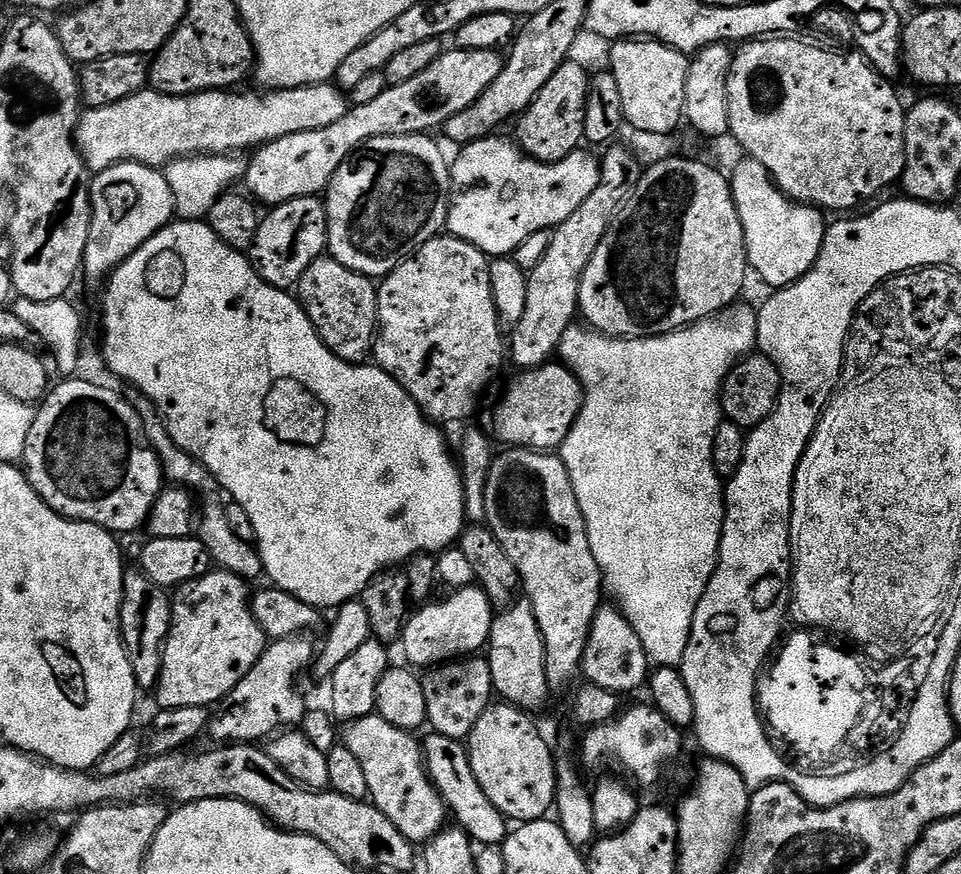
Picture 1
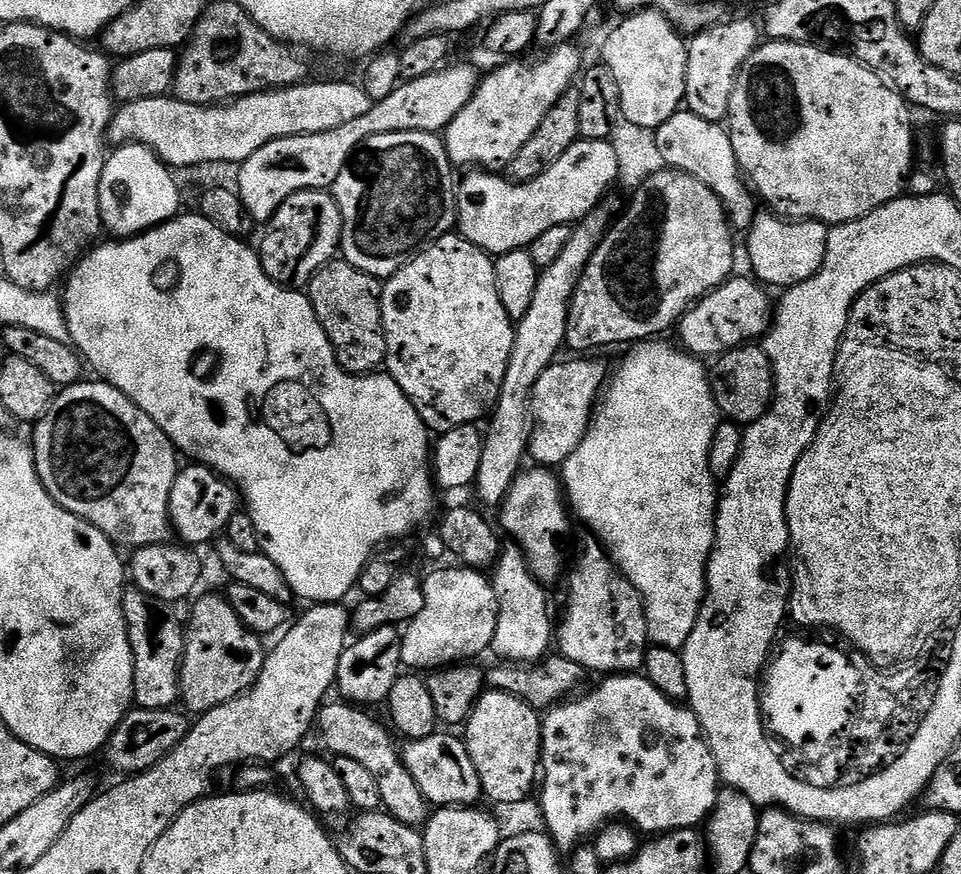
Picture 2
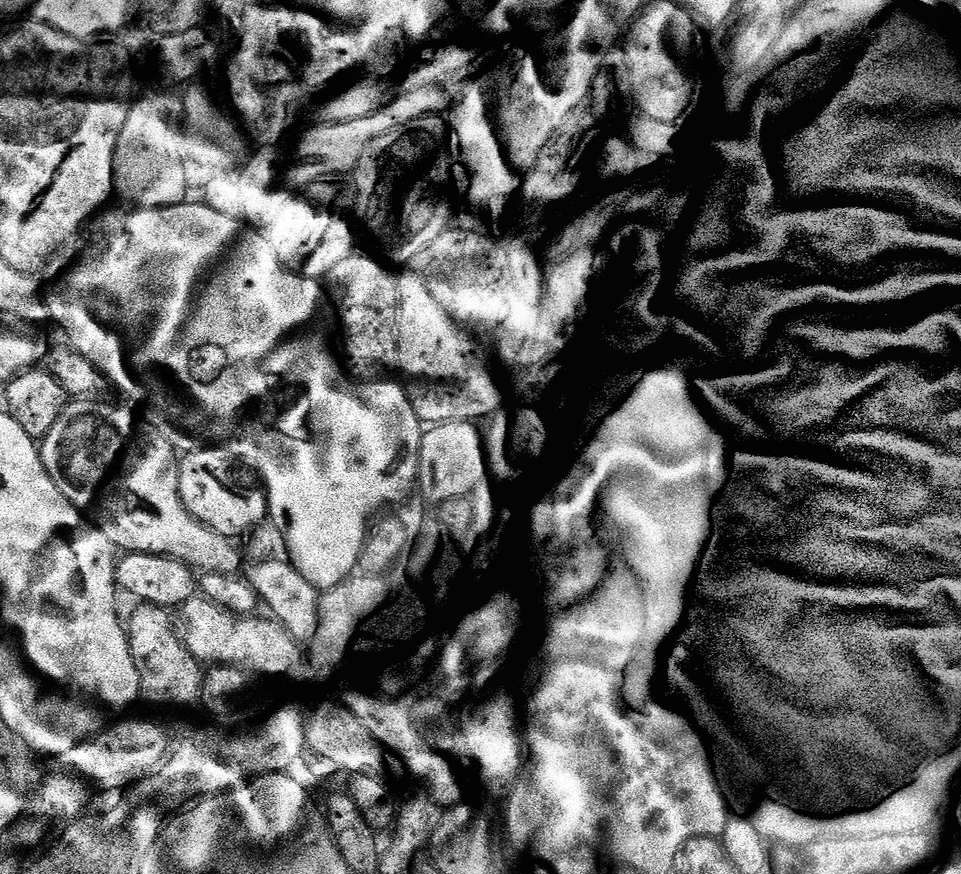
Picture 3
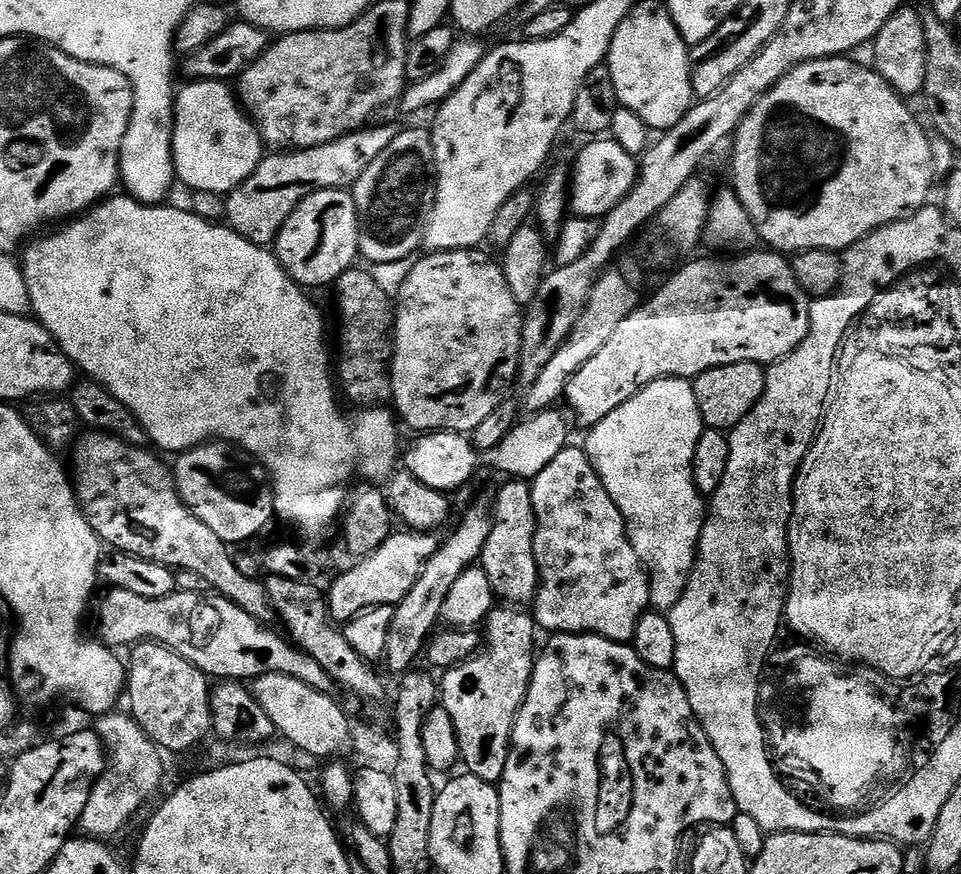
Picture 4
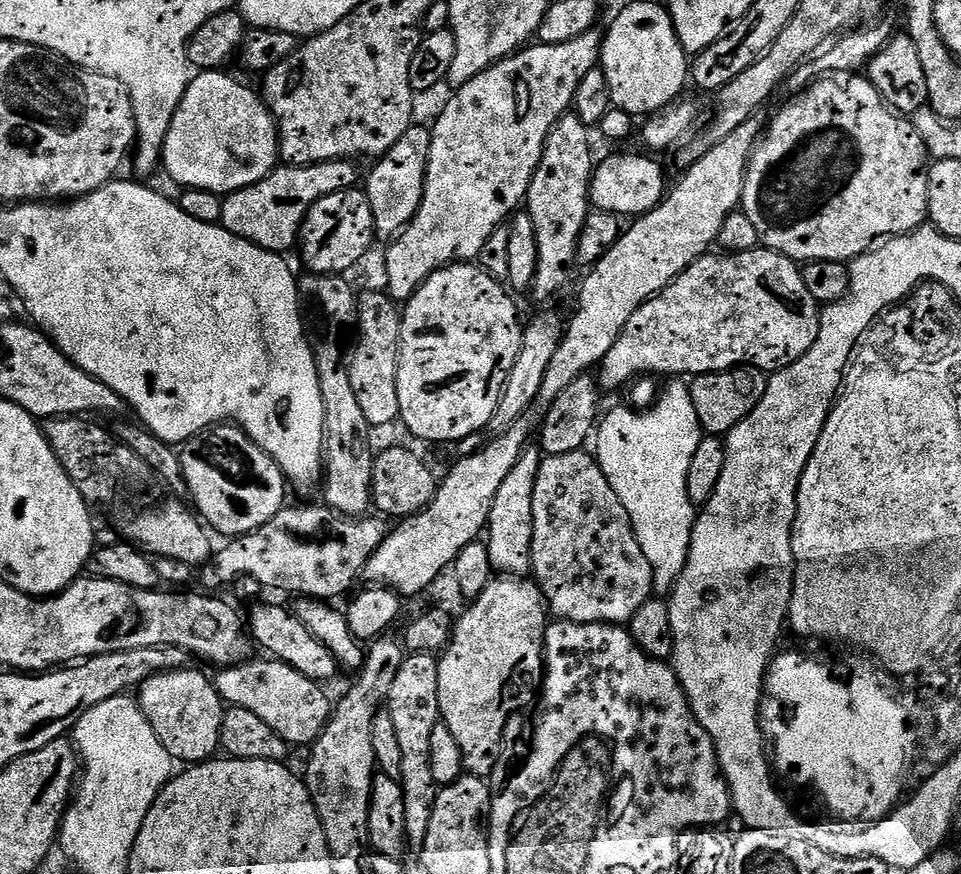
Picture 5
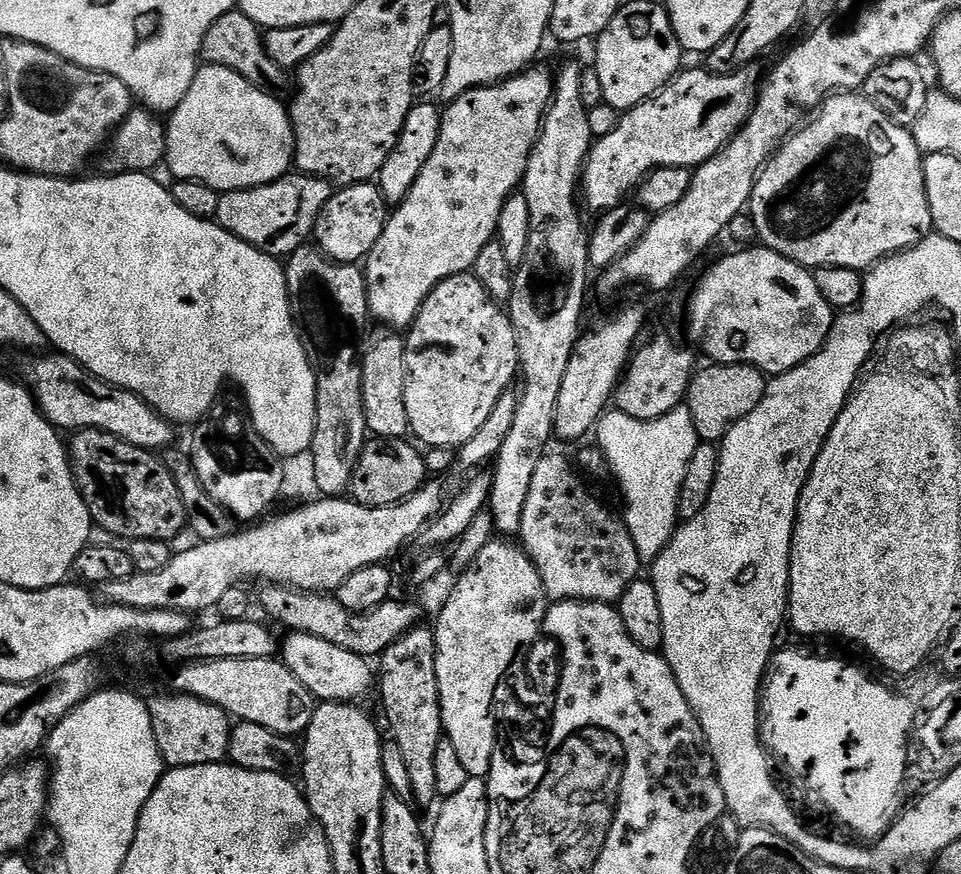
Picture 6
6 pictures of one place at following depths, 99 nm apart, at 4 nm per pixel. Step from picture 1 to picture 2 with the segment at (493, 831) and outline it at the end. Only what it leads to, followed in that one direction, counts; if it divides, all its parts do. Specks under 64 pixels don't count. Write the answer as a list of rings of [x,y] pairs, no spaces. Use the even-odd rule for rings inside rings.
[[[437,730],[426,738],[407,741],[402,748],[406,770],[410,772],[410,778],[418,782],[418,790],[422,790],[429,805],[436,808],[479,805],[484,791],[478,770],[474,770],[474,762],[470,762],[470,754],[463,739],[459,735],[451,736],[448,732],[451,731]]]

